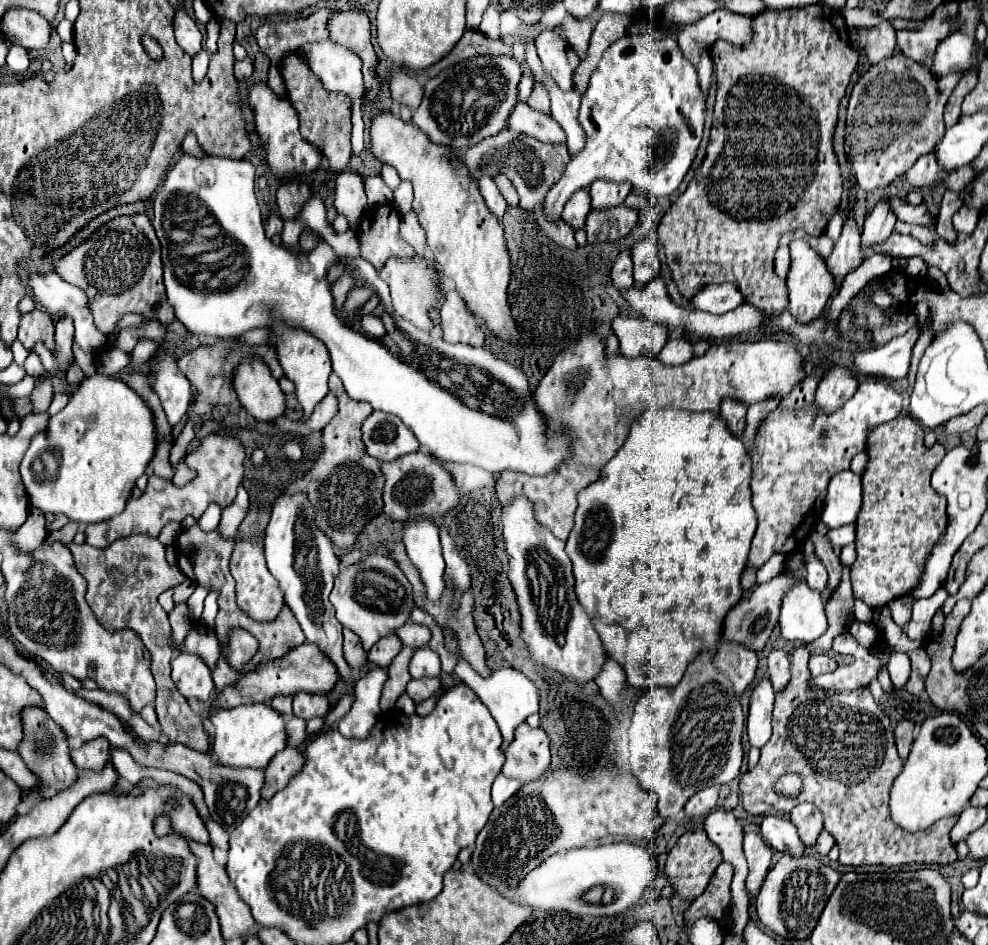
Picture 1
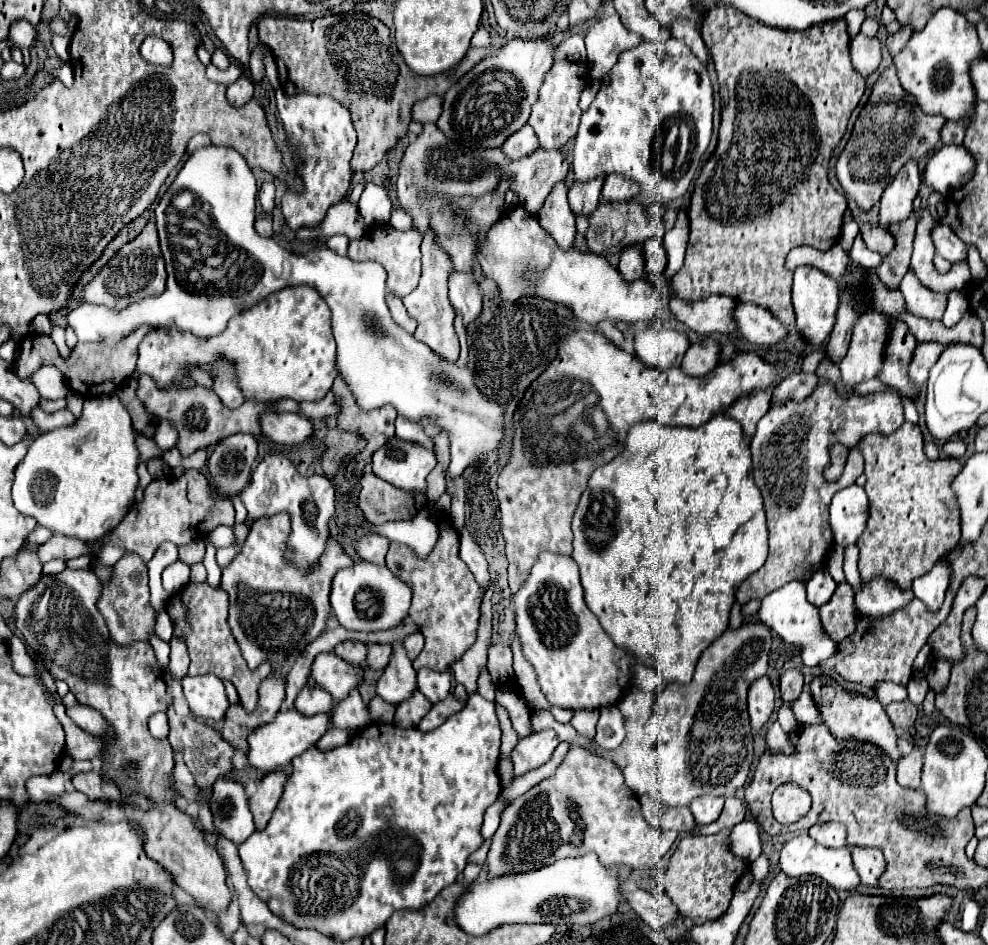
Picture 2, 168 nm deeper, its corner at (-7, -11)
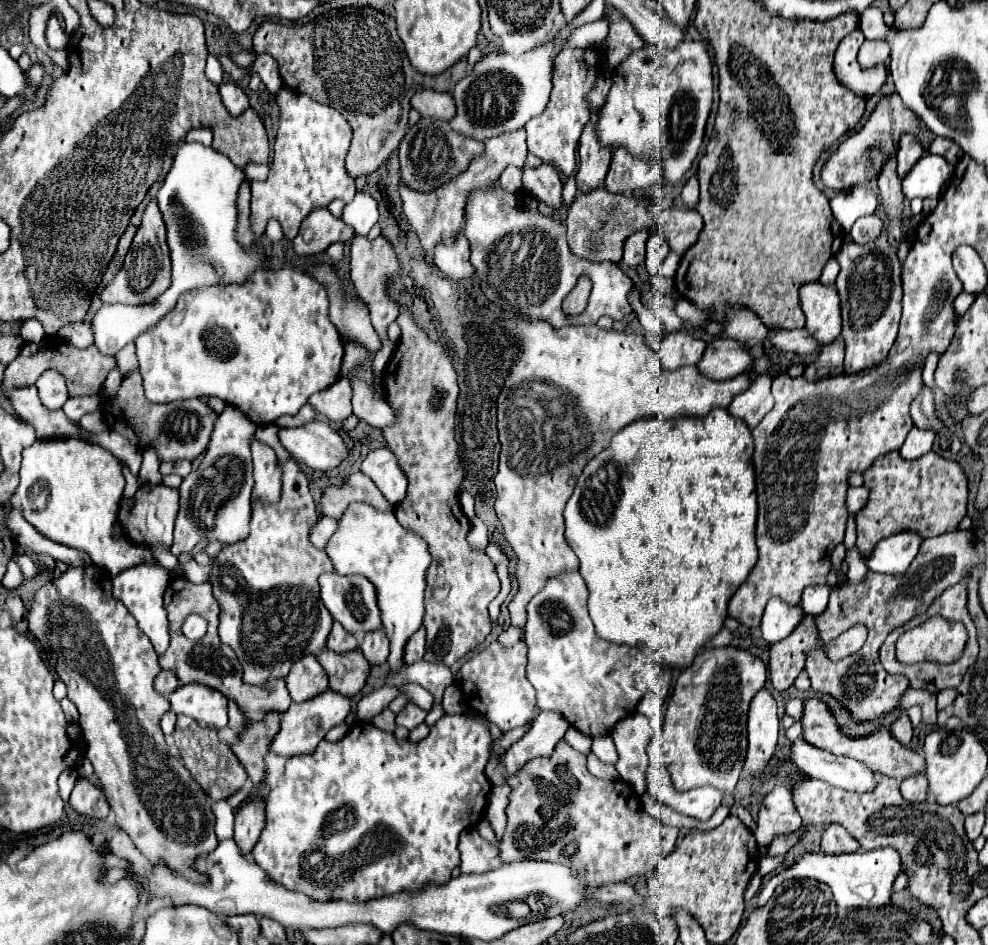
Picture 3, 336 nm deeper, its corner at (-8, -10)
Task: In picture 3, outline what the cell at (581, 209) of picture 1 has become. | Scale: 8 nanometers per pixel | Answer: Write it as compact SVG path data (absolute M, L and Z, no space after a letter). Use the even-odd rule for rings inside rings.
M595 112L591 114L579 142L579 170L575 174L579 194L587 194L587 190L591 192L603 186L611 160L611 150L601 150L601 146L597 146L597 138L593 138L593 118L597 118Z

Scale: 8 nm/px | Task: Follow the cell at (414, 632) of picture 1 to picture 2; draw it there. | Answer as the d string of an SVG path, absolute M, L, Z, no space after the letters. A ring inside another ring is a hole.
M416 631L416 633L408 635L408 637L404 639L404 647L406 647L406 651L408 651L408 657L414 661L414 659L420 655L422 647L424 647L424 637L422 637L422 633Z

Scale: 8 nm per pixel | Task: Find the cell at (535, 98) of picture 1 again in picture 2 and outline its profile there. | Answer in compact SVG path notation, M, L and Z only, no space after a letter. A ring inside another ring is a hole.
M556 61L550 71L546 73L544 85L540 89L540 99L538 103L532 107L528 125L536 131L540 149L562 149L568 139L572 139L578 131L578 121L580 121L580 107L578 107L578 99L580 93L586 87L586 79L588 79L588 65L586 61Z

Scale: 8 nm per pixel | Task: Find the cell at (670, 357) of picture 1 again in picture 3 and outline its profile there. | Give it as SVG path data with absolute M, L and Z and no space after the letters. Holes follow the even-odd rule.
M717 338L707 344L703 358L697 362L697 368L707 378L725 380L751 370L753 358L743 344L737 344L737 340Z

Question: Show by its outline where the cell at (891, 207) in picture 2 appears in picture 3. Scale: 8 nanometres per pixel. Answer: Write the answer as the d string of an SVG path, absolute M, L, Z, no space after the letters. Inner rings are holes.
M903 134L901 142L899 142L899 152L897 152L897 174L899 180L903 180L909 170L919 162L919 158L925 154L919 138L915 138L913 134Z

